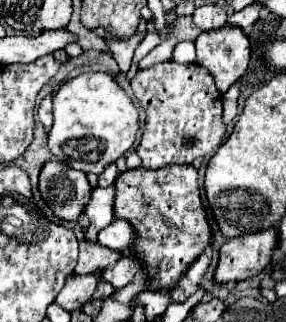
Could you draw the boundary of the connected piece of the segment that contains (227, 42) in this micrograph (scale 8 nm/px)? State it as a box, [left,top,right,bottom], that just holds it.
[196,24,250,92]

